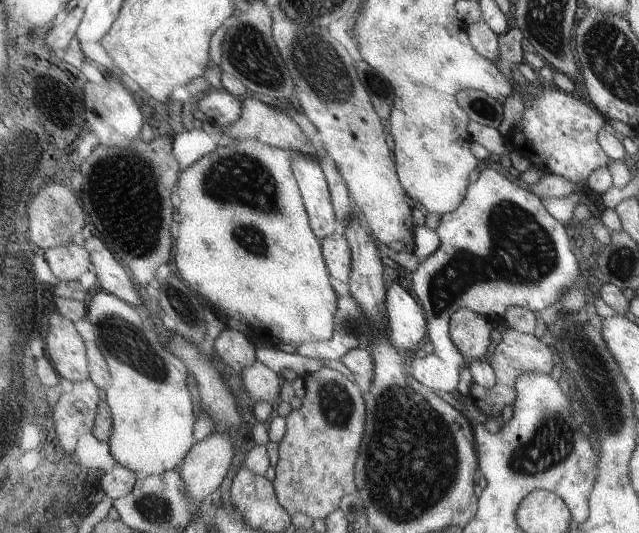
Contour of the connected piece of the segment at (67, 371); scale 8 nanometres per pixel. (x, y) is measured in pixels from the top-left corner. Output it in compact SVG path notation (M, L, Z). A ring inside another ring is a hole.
M57 310L51 317L47 335L47 352L61 377L73 384L90 378L87 370L87 346L74 322Z

